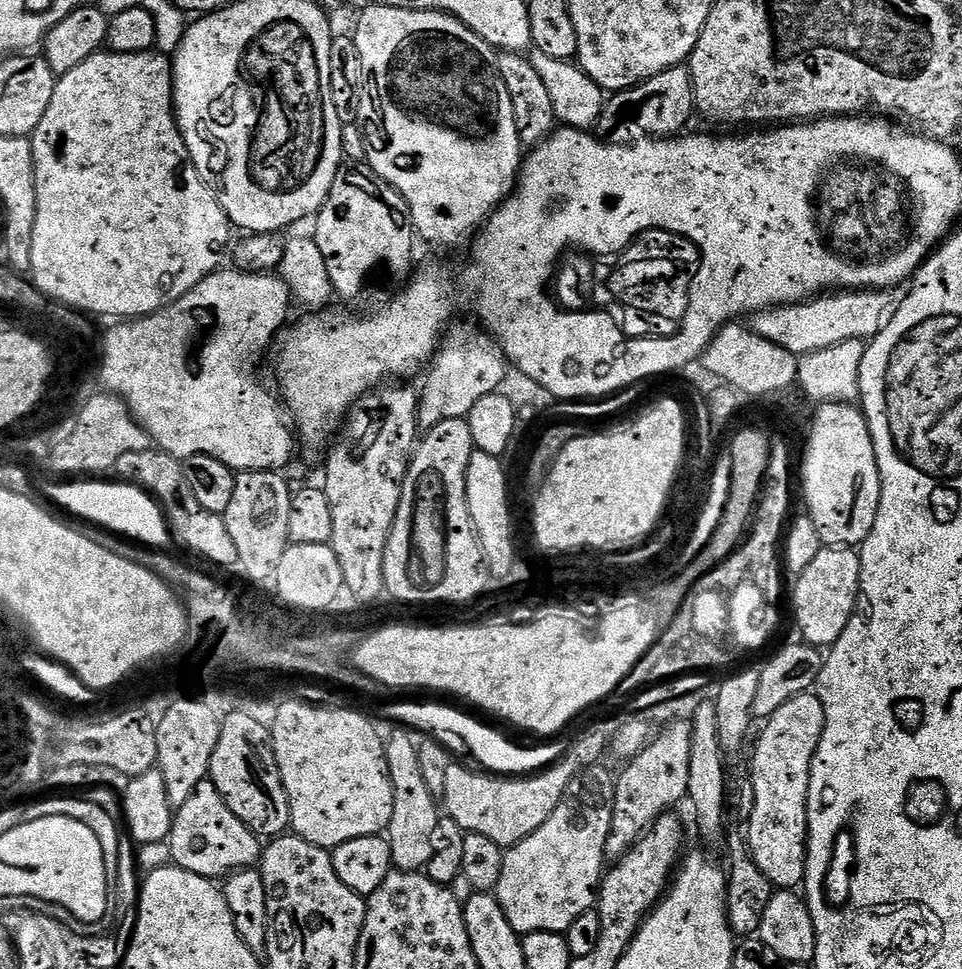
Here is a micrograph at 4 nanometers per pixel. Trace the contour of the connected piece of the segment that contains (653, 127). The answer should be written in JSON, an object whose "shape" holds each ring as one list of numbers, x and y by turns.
{"shape":[[687,67,671,68,646,82,637,84,634,88,627,88,624,92,617,92,607,101,607,115,612,115,616,128,620,131,619,139,624,142,643,140,645,138,667,138,679,136,688,124,688,115,694,112,696,94,692,86,692,73]]}

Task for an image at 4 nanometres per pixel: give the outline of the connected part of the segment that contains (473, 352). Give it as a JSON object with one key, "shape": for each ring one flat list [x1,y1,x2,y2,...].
{"shape":[[454,328,447,333,434,357,436,368,427,369,428,381,424,384,424,392,422,388,420,401,420,423,425,429,438,426,438,422,465,419,486,394,501,391,500,383,508,376,510,361,491,335,480,333,476,328]]}

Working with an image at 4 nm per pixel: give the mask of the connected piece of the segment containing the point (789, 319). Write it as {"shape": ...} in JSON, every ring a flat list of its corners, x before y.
{"shape":[[836,290,831,294,821,294,806,300,803,304,781,304,775,308,765,308,763,312,757,312,751,317,750,327,759,336,790,350,799,358,805,353,838,346,850,339,871,341,872,337,878,335,894,318,898,304,895,299,892,301,892,295,888,290]]}

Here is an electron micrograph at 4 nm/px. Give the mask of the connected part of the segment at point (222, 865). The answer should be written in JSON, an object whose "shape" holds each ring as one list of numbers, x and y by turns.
{"shape":[[211,779,203,780,188,801,175,809,171,844,175,867,209,878,220,878,242,868,251,868,262,856,261,837,243,824,234,810,230,810]]}

